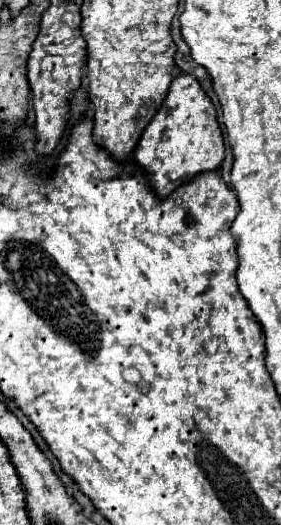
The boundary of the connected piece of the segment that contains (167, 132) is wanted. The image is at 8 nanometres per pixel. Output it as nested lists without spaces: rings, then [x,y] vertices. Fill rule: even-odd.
[[[185,73],[175,77],[161,111],[147,125],[135,149],[135,161],[147,171],[157,197],[163,199],[171,195],[173,189],[193,179],[193,175],[219,169],[223,159],[225,143],[211,99],[205,95],[195,77]]]

